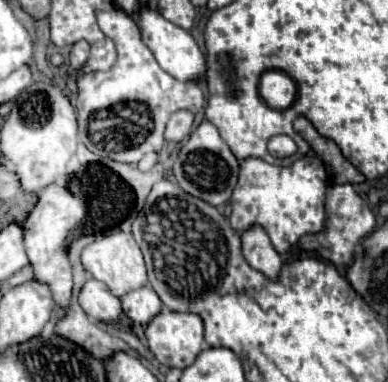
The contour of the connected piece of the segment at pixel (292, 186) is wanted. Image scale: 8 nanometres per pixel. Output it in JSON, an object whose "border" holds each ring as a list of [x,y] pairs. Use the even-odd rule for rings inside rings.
{"border":[[[314,153],[298,159],[290,167],[270,165],[262,159],[246,159],[240,165],[238,185],[230,197],[230,225],[236,233],[244,233],[252,225],[262,225],[278,253],[290,251],[302,235],[324,229],[326,187],[324,163]]]}

